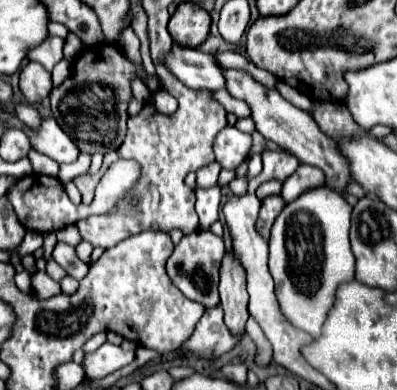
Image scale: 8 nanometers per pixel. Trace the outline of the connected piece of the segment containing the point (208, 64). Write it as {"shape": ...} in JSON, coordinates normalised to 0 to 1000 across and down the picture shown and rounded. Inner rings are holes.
{"shape":[[[438,113],[438,128],[418,149],[418,169],[469,221],[524,226],[524,231],[569,226],[569,200],[564,200],[569,174],[559,174],[534,138],[514,138],[484,123],[453,123]],[[539,215],[554,215],[554,221],[539,221]]]}

